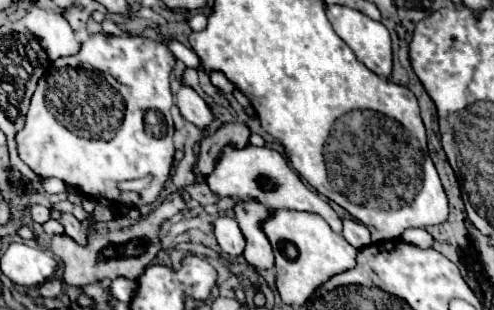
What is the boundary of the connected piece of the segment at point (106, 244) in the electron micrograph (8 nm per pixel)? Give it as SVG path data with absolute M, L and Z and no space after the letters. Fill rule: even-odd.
M174 191L162 201L160 207L150 211L146 217L138 219L128 229L100 233L94 227L94 223L112 221L112 219L116 219L116 215L108 207L96 205L96 209L90 215L92 227L88 229L88 243L84 247L78 245L68 235L54 235L52 237L52 253L58 259L62 259L64 267L66 267L64 269L64 283L76 285L76 287L84 287L84 285L90 285L90 283L96 283L96 281L102 281L102 279L116 279L120 275L124 275L128 279L138 279L144 273L144 269L154 261L154 257L162 251L162 239L160 239L162 223L168 221L178 211L184 211L184 209L186 209L186 203L182 203L182 193Z

